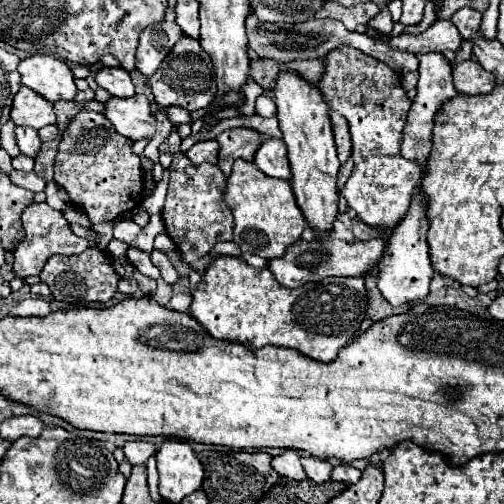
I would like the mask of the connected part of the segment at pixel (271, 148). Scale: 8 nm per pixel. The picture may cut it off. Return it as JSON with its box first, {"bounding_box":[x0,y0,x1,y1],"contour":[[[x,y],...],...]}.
{"bounding_box":[254,138,290,180],"contour":[[[268,138],[254,154],[254,164],[268,176],[290,180],[290,162],[286,158],[286,144],[276,138]]]}

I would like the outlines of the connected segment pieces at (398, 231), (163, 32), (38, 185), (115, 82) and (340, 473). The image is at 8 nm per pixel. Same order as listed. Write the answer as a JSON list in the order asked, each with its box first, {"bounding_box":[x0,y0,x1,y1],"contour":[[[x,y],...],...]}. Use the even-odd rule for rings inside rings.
[{"bounding_box":[378,188,432,306],"contour":[[[416,188],[412,196],[412,204],[404,220],[394,228],[390,236],[390,244],[386,248],[386,258],[382,258],[382,264],[378,266],[378,290],[392,306],[402,306],[406,302],[424,300],[430,294],[430,280],[432,280],[432,266],[428,256],[428,244],[426,244],[426,232],[428,232],[428,220],[422,210],[424,202],[418,194],[420,188]]]},{"bounding_box":[136,22,184,76],"contour":[[[158,22],[144,28],[136,52],[136,68],[150,76],[162,64],[162,58],[170,54],[174,44],[184,36],[182,28],[176,22]]]},{"bounding_box":[10,170,46,192],"contour":[[[12,170],[10,172],[10,180],[20,186],[20,188],[26,188],[26,190],[32,190],[32,192],[40,192],[46,188],[46,182],[42,178],[38,178],[34,172],[20,172],[20,170]]]},{"bounding_box":[96,68,134,98],"contour":[[[102,68],[96,74],[98,86],[106,88],[112,96],[118,98],[130,98],[134,96],[134,84],[130,80],[130,74],[122,68]]]},{"bounding_box":[332,464,362,484],"contour":[[[342,464],[342,466],[336,466],[332,470],[332,480],[338,480],[338,482],[346,482],[346,484],[356,484],[360,480],[362,472],[356,470],[354,466],[350,464]]]}]

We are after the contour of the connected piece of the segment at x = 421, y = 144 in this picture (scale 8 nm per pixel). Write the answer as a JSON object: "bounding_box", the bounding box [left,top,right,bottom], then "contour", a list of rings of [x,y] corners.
{"bounding_box":[402,52,458,166],"contour":[[[432,52],[432,54],[418,54],[416,56],[420,60],[420,80],[416,86],[416,98],[412,100],[412,108],[408,114],[408,124],[404,130],[404,138],[402,138],[402,156],[404,158],[412,158],[418,160],[422,166],[426,166],[426,160],[430,156],[432,150],[432,126],[434,126],[434,114],[438,112],[440,104],[454,98],[458,92],[454,90],[452,84],[452,66],[450,60],[446,60],[446,56],[442,52]]]}

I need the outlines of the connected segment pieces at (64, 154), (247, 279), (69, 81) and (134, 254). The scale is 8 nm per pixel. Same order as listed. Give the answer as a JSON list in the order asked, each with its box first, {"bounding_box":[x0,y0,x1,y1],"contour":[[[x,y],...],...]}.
[{"bounding_box":[54,112,144,224],"contour":[[[78,112],[62,132],[54,160],[54,180],[94,224],[116,220],[138,208],[144,200],[144,172],[140,158],[132,152],[132,144],[130,138],[122,138],[106,122],[106,116],[98,112]]]},{"bounding_box":[190,256,366,362],"contour":[[[218,256],[210,262],[206,268],[202,280],[196,284],[192,292],[192,306],[190,314],[216,338],[216,340],[228,340],[228,342],[240,342],[250,348],[262,348],[266,344],[270,346],[282,346],[302,352],[308,358],[320,360],[320,362],[332,362],[338,356],[338,350],[352,342],[356,336],[362,318],[366,318],[366,280],[362,276],[358,278],[324,278],[318,282],[308,282],[298,288],[284,288],[274,280],[274,274],[264,268],[256,270],[246,260],[236,256]]]},{"bounding_box":[18,54,78,102],"contour":[[[34,54],[18,64],[22,84],[38,92],[50,102],[74,100],[78,88],[74,84],[72,70],[62,60],[48,54]]]},{"bounding_box":[126,246,160,278],"contour":[[[130,246],[126,256],[128,256],[128,260],[130,260],[142,274],[146,274],[146,276],[150,276],[150,278],[160,278],[160,270],[150,262],[150,256],[148,256],[146,252]]]}]

